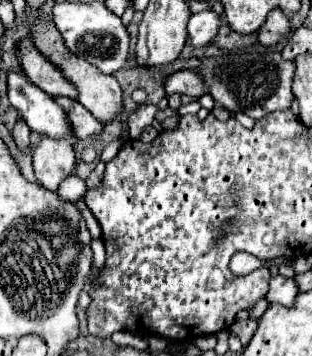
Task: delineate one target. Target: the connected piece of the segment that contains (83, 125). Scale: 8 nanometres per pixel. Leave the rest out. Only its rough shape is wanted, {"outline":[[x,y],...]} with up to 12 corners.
{"outline":[[56,98],[80,140],[98,136],[104,126],[76,100]]}

